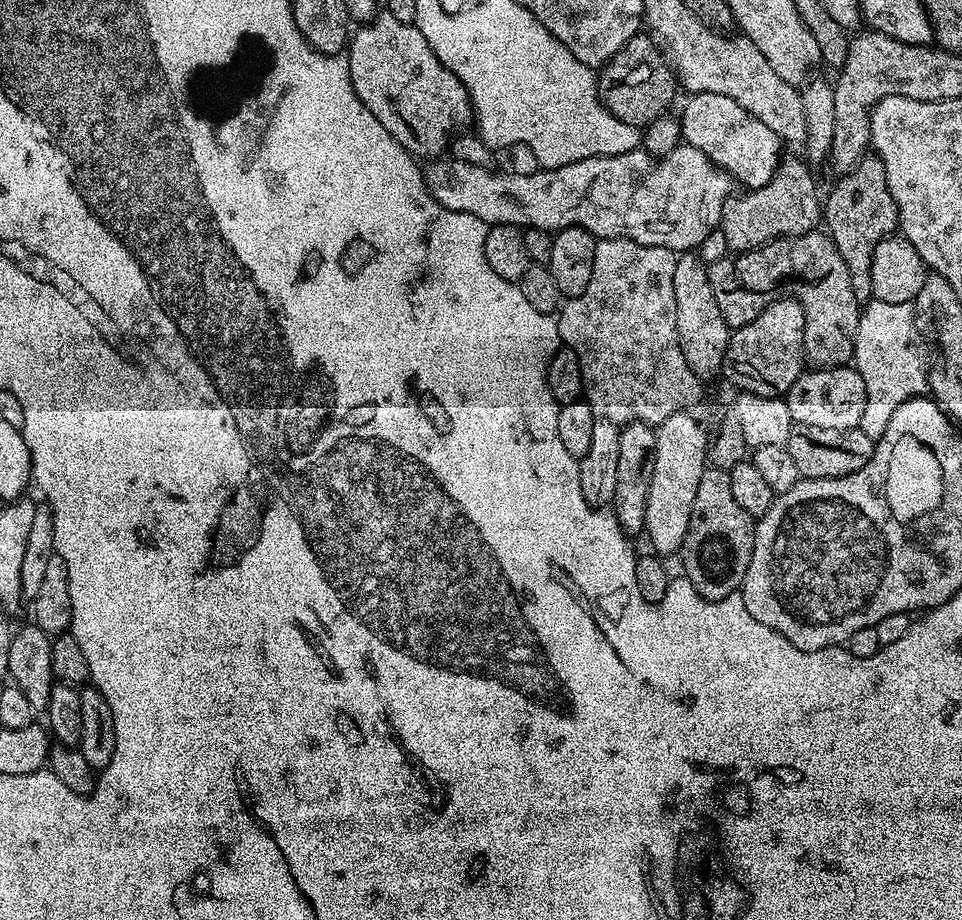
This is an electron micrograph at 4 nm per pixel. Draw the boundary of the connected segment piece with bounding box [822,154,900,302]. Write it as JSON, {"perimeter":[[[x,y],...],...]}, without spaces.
{"perimeter":[[[864,154],[859,157],[860,160],[856,164],[856,169],[853,172],[848,172],[844,177],[841,178],[840,181],[837,182],[836,185],[832,188],[832,193],[829,196],[826,196],[826,199],[822,204],[822,220],[826,225],[828,223],[828,228],[826,227],[827,235],[831,236],[832,241],[834,242],[834,246],[838,250],[838,254],[842,254],[842,262],[846,262],[846,270],[850,270],[850,282],[854,286],[854,290],[856,291],[856,299],[861,302],[867,302],[872,299],[872,286],[870,284],[870,266],[874,262],[874,250],[878,246],[878,242],[882,242],[886,237],[893,235],[897,231],[898,225],[900,223],[900,215],[898,214],[898,210],[896,209],[896,203],[894,202],[894,198],[890,194],[890,190],[888,189],[888,175],[886,174],[886,166],[884,165],[883,160],[880,159],[879,156],[875,154]]]}

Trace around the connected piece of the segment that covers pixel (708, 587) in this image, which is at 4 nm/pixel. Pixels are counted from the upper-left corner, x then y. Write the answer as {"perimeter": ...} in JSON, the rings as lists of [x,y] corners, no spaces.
{"perimeter":[[[705,467],[702,478],[698,481],[698,494],[694,497],[694,510],[690,510],[690,526],[686,530],[684,545],[680,547],[678,559],[684,563],[687,583],[702,594],[707,600],[721,600],[727,596],[737,595],[741,591],[746,570],[750,566],[750,554],[754,550],[754,534],[756,520],[738,502],[734,502],[734,494],[730,487],[730,474],[727,468]]]}

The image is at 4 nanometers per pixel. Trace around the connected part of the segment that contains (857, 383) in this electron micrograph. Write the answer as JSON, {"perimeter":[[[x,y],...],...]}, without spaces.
{"perimeter":[[[852,366],[813,367],[800,373],[794,386],[790,386],[786,399],[793,424],[822,426],[822,430],[848,432],[860,427],[862,422],[862,410],[866,410],[866,382],[862,382],[862,374]]]}

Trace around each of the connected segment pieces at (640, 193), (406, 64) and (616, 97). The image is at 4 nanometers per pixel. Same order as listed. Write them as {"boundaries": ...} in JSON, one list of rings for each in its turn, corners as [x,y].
{"boundaries":[[[[683,142],[656,159],[639,147],[633,152],[582,158],[578,162],[532,173],[494,172],[491,167],[483,168],[453,158],[436,158],[425,164],[428,165],[423,165],[422,173],[429,194],[443,208],[474,214],[474,218],[486,225],[515,224],[540,228],[553,234],[564,228],[585,228],[597,240],[622,238],[642,246],[665,248],[677,254],[699,249],[706,236],[719,229],[722,206],[734,192],[734,181],[728,173],[710,162],[710,158],[706,158],[700,150]]],[[[384,10],[357,28],[346,45],[354,94],[413,157],[439,157],[449,147],[450,134],[460,128],[459,124],[473,119],[466,86],[441,57],[436,57],[437,49],[422,38],[415,23],[398,22]]],[[[637,34],[599,69],[596,88],[600,92],[600,101],[608,107],[610,114],[614,114],[614,118],[643,130],[667,113],[664,111],[678,93],[678,81],[672,65],[651,35]]]]}

